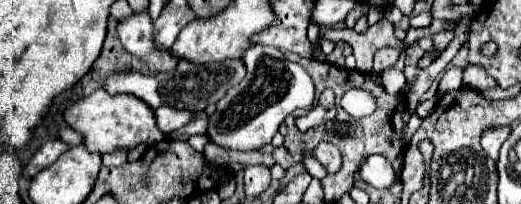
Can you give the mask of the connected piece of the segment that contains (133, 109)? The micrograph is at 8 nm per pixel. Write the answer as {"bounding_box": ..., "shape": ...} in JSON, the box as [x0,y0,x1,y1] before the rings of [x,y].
{"bounding_box":[64,90,164,154],"shape":[[[96,90],[92,94],[80,98],[72,106],[68,106],[64,110],[64,120],[72,130],[82,134],[86,150],[96,152],[96,154],[108,154],[118,148],[132,150],[142,142],[156,144],[156,142],[164,140],[162,132],[156,126],[154,110],[150,106],[146,106],[146,102],[142,102],[140,98],[130,96],[130,94],[110,96],[104,90]]]}

